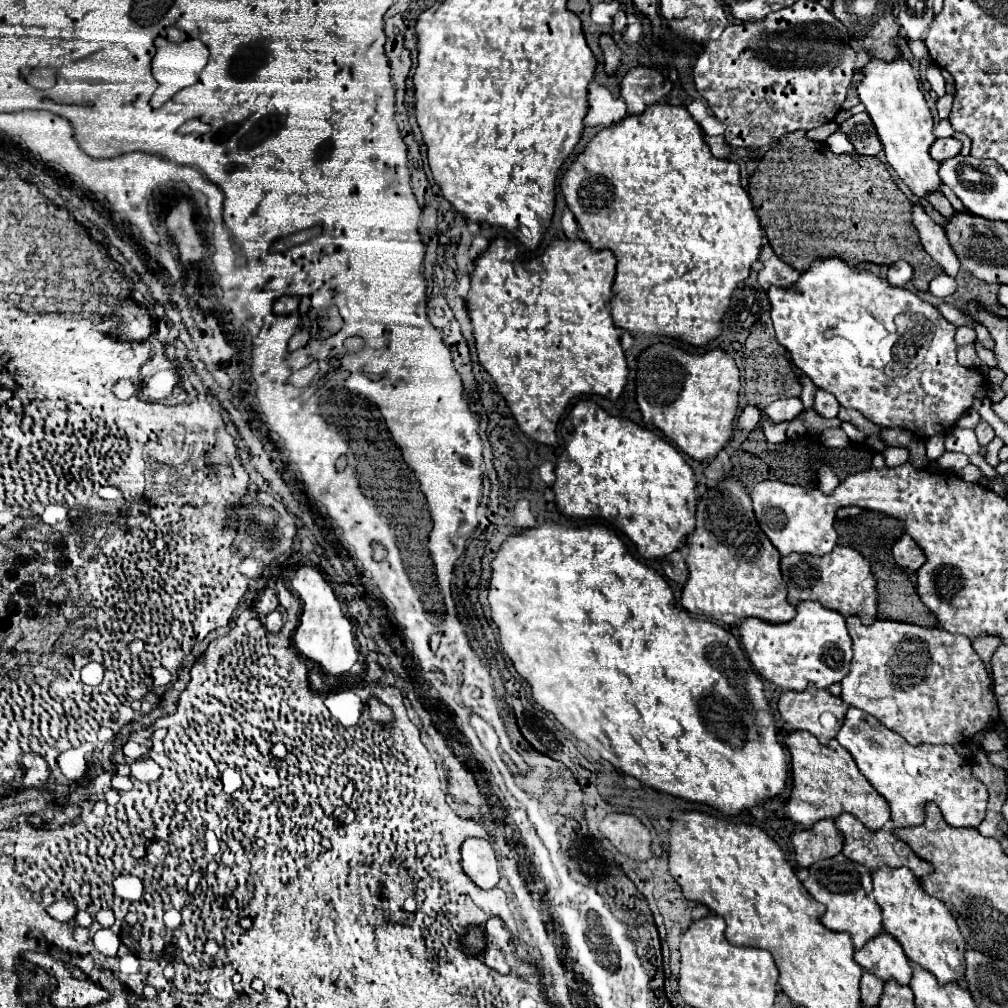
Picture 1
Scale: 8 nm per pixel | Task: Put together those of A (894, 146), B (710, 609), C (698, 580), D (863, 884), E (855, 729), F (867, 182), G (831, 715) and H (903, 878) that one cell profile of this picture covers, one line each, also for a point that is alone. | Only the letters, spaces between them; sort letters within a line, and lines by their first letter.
A
B C
D
E
F
G
H

